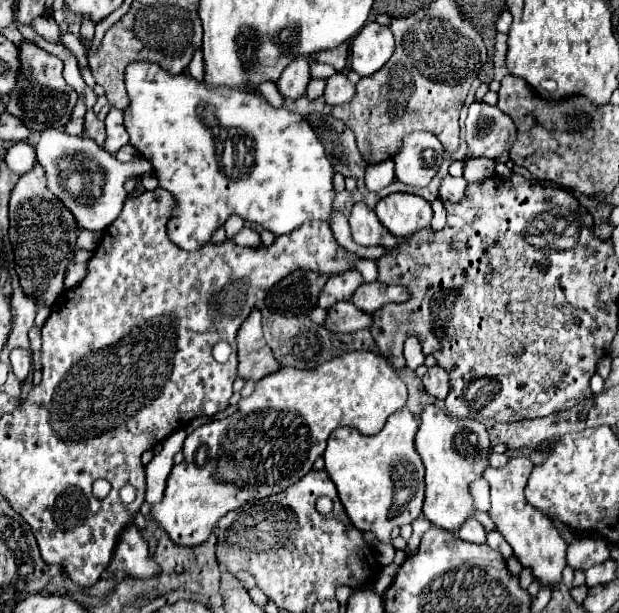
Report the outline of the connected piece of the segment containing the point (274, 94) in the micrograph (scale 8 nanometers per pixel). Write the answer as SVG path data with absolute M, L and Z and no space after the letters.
M264 82L264 84L260 84L258 86L258 90L260 90L260 94L272 104L272 106L276 106L276 108L280 108L280 106L284 106L284 96L280 94L280 90L278 90L278 86L276 86L276 82Z

